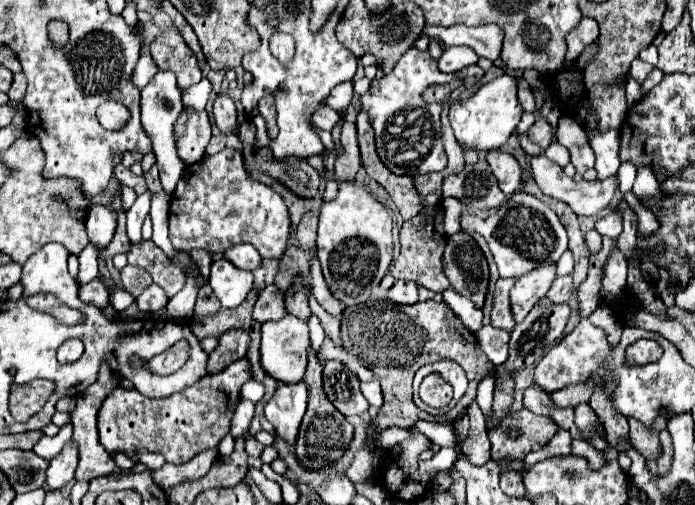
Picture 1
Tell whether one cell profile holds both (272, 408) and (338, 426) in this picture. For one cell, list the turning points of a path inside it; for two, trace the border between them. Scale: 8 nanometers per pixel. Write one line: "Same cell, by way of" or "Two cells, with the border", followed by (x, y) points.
Two cells, with the border (293, 448), (307, 409), (308, 390), (304, 381)

